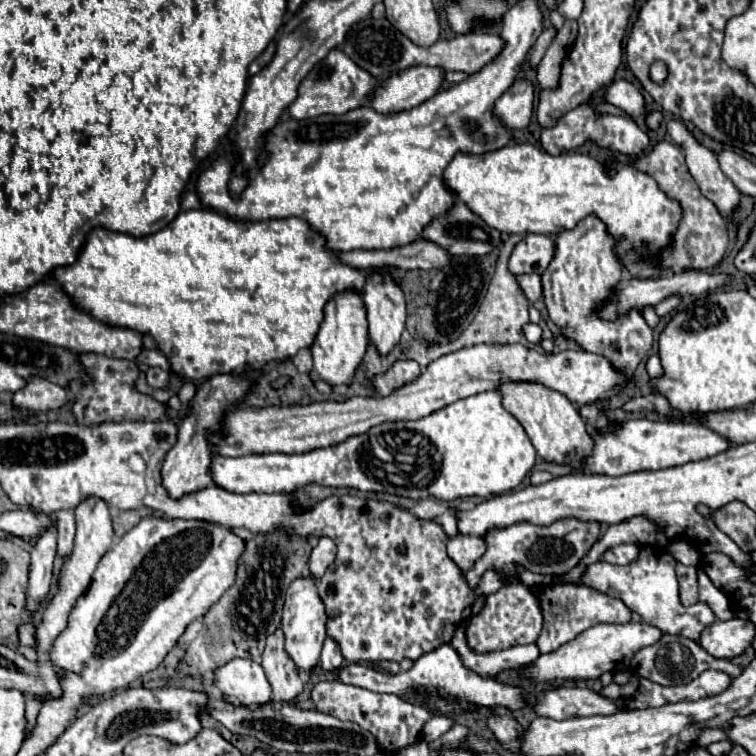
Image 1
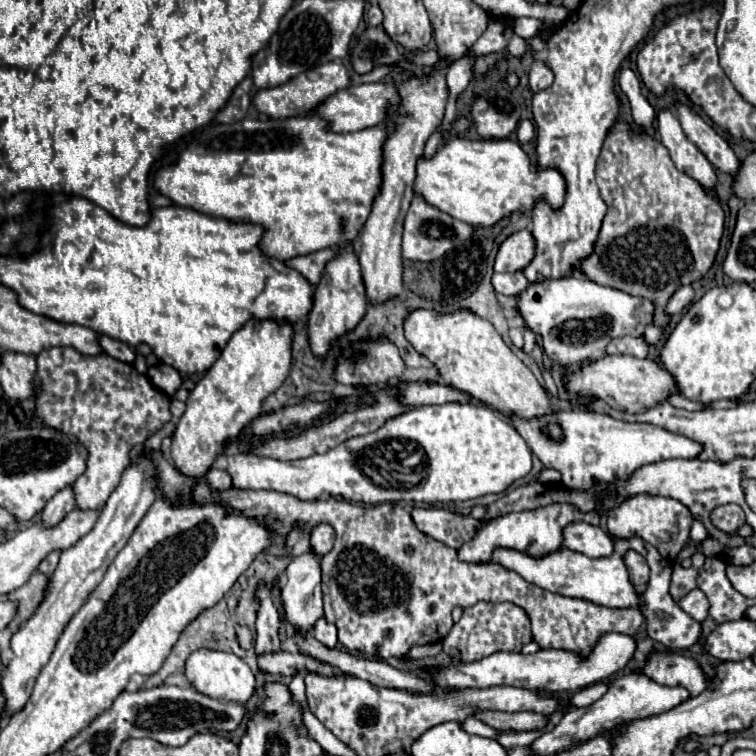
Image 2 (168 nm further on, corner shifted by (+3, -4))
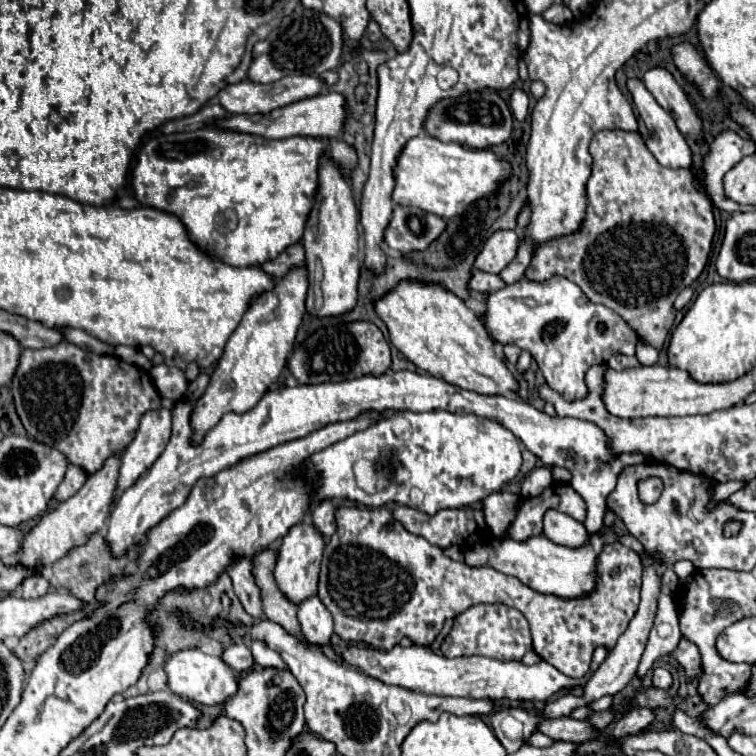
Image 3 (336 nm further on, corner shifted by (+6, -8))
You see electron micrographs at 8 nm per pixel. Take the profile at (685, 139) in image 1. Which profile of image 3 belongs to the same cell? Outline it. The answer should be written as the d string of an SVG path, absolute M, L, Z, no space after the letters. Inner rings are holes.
M631 78L627 80L627 88L633 96L633 102L639 110L641 120L651 132L647 140L649 152L657 158L659 164L669 168L689 168L691 166L691 150L675 126L675 120L667 110L663 110L657 100L649 94L641 80Z

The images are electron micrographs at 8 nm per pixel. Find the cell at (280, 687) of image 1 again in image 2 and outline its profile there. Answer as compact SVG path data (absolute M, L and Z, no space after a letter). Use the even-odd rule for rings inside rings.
M260 588L258 590L260 598L260 612L256 620L256 654L264 656L268 652L282 652L282 640L280 640L280 614L276 612L272 600L270 600L270 590Z

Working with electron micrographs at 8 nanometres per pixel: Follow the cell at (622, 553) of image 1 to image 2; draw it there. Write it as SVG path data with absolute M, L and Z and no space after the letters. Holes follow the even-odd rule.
M586 522L570 524L564 528L564 548L592 558L612 556L614 552L612 538L598 526L590 526Z

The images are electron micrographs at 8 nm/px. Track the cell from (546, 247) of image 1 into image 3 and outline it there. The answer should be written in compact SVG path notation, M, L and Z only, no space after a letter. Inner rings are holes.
M497 230L493 236L489 236L489 240L485 240L473 266L483 272L499 274L515 258L517 244L519 236L515 230Z

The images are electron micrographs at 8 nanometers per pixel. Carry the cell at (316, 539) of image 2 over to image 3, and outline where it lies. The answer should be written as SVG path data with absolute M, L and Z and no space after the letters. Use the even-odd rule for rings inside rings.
M331 500L315 504L311 510L311 522L325 538L329 538L335 532L335 504Z

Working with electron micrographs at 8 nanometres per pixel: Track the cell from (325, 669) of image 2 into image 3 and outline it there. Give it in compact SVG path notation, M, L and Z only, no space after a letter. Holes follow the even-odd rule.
M235 642L231 646L227 646L223 650L223 656L221 656L235 672L249 672L253 668L253 658L251 658L251 652L249 648L243 644L243 642Z

